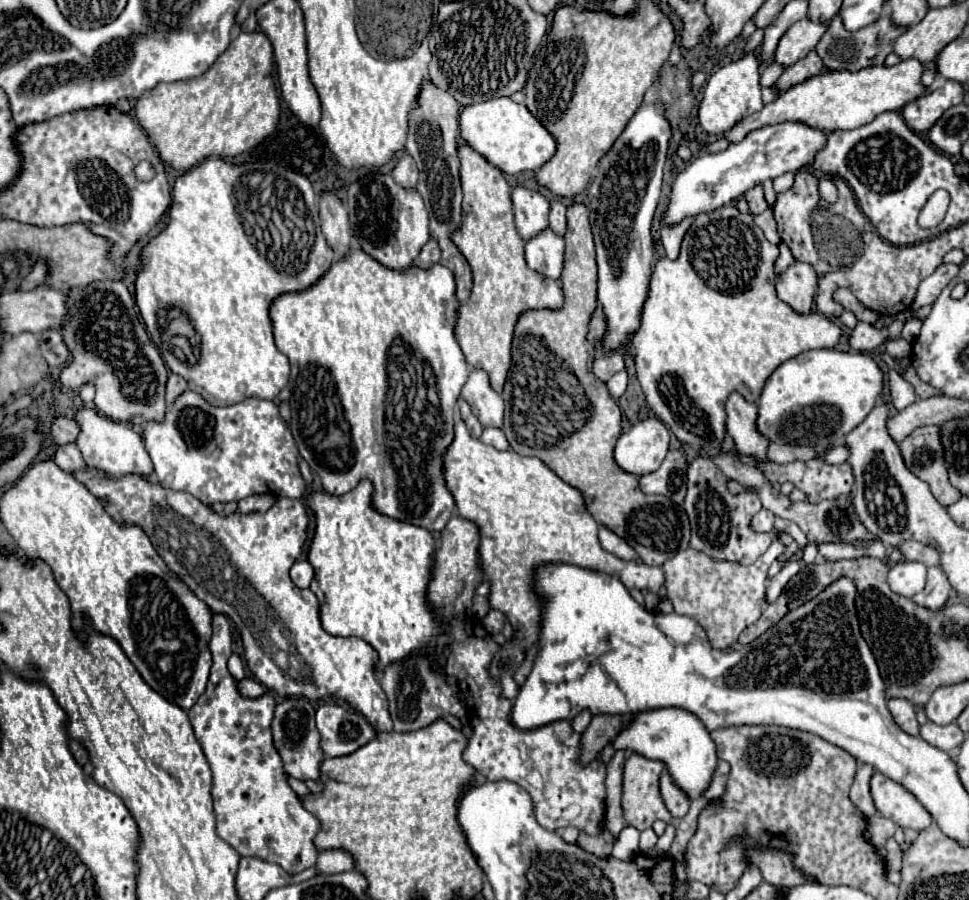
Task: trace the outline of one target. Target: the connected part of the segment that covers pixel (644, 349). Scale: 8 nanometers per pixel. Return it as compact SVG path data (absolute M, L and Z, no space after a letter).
M723 205L723 209L715 209L711 213L699 213L699 217L695 217L691 229L685 233L683 237L683 245L679 251L677 259L669 259L669 257L661 257L653 269L653 277L651 277L651 291L649 297L643 305L643 317L641 317L641 327L635 331L631 343L635 349L635 365L637 365L637 377L641 383L641 389L647 397L647 405L651 407L651 411L669 427L669 431L675 433L675 437L681 443L687 445L697 445L703 449L715 449L719 447L719 443L725 437L725 401L729 397L731 391L739 391L743 393L749 401L757 403L761 389L765 385L765 381L769 379L769 375L787 359L797 357L803 351L809 349L823 349L823 347L835 347L839 337L841 337L841 327L837 323L833 323L831 319L823 317L823 315L813 315L813 317L801 317L799 313L795 313L787 303L779 301L777 293L775 293L775 271L773 271L773 261L779 255L777 245L771 245L763 231L753 223L753 215L749 213L739 213L739 209L735 205Z

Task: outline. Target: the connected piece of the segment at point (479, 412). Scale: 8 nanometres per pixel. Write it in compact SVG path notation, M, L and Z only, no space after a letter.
M471 369L467 383L461 389L461 397L471 405L471 411L481 421L483 427L503 425L503 399L489 385L487 371Z

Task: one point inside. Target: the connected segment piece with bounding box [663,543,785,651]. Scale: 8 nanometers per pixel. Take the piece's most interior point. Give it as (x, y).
(724, 597)

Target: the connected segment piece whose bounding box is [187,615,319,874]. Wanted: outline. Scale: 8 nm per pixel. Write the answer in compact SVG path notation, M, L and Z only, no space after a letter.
M213 615L213 637L209 647L213 665L207 689L187 715L195 739L213 771L211 793L215 799L217 835L233 845L243 857L249 855L279 863L287 873L294 874L313 867L317 861L313 837L319 831L319 821L301 807L295 791L285 779L285 769L271 737L275 699L267 693L261 699L239 695L237 683L227 671L231 631L225 615Z

